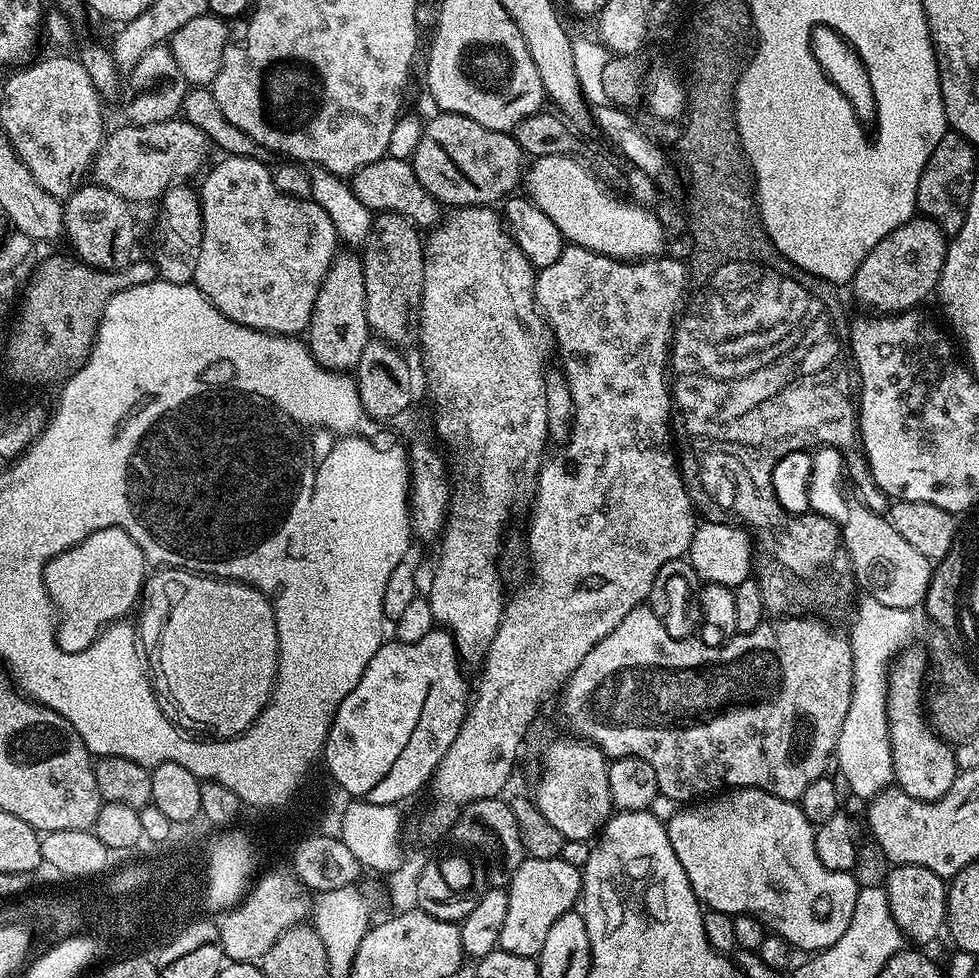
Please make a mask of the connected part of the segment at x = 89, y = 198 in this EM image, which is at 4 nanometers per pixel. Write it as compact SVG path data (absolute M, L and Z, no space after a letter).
M81 183L76 191L71 192L63 201L64 233L72 242L71 251L79 259L88 257L94 264L116 267L128 259L128 251L138 247L138 229L128 219L127 200L123 200L114 190L106 190L101 184Z

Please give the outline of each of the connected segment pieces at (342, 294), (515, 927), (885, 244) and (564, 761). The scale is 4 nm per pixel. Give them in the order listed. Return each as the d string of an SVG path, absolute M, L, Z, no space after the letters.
M337 251L330 270L326 270L326 278L322 278L318 298L314 298L314 310L310 314L310 322L306 329L308 349L323 368L344 374L355 369L358 358L362 358L362 350L366 350L369 339L370 329L366 322L364 261L355 251Z
M559 856L526 858L518 866L518 870L512 872L507 890L510 902L506 909L506 922L502 925L499 951L536 958L539 957L542 946L546 943L546 934L550 931L550 926L554 926L554 922L558 922L562 914L571 912L577 907L582 896L582 872L581 869L570 866L570 862L560 859Z
M917 215L915 218L907 220L902 226L898 226L898 230L886 234L886 238L882 238L878 242L878 246L874 246L874 250L870 250L870 254L866 254L862 266L858 266L855 276L850 281L850 289L852 288L853 294L856 295L857 302L865 304L868 307L865 309L871 310L873 313L895 314L913 311L917 306L923 305L920 303L931 292L933 295L937 291L947 253L948 240L944 231L932 220Z
M552 740L544 748L540 777L536 780L534 803L543 818L564 836L565 840L591 841L613 815L608 782L609 761L604 751L587 740Z

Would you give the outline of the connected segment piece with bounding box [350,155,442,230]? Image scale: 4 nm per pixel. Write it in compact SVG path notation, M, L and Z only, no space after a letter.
M390 155L383 156L378 162L370 162L370 166L362 166L362 170L358 170L355 176L351 177L350 185L353 194L373 213L397 212L411 220L420 230L432 230L441 223L440 201L425 190L422 182L418 182L408 160L399 160Z

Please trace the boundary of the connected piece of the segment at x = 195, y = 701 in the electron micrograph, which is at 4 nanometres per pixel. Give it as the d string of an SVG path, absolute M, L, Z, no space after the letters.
M161 567L153 572L156 573L147 577L142 593L144 613L138 623L138 636L143 651L156 659L156 668L163 676L164 692L180 715L179 723L201 728L218 740L244 735L272 699L280 665L278 626L272 601L249 584L188 572L185 568Z

